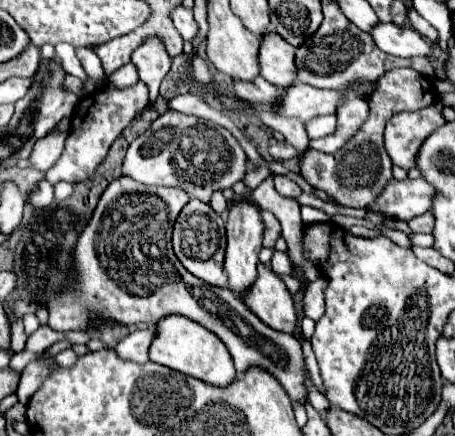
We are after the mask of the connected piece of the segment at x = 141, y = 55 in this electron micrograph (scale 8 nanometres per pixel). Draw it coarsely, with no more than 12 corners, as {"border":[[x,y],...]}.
{"border":[[146,40],[132,62],[148,84],[150,102],[170,70],[170,56],[162,42]]}

